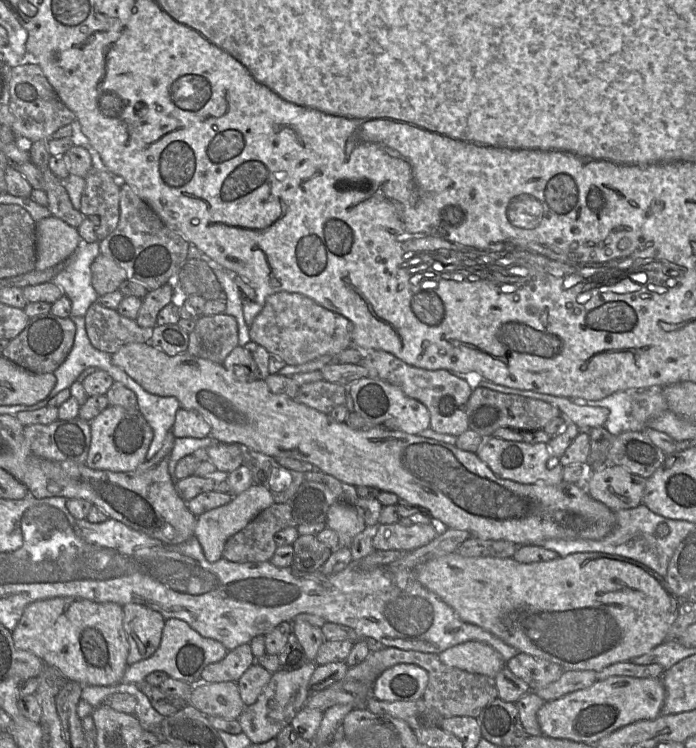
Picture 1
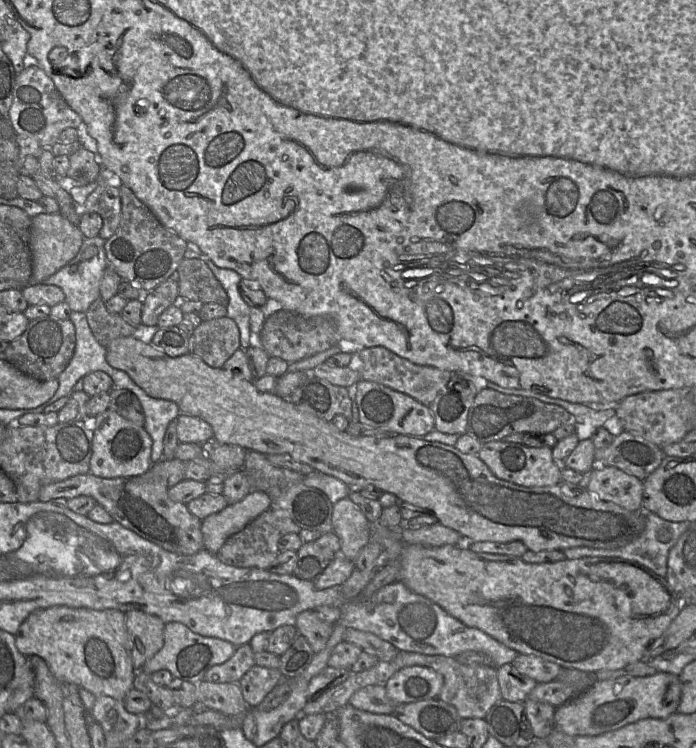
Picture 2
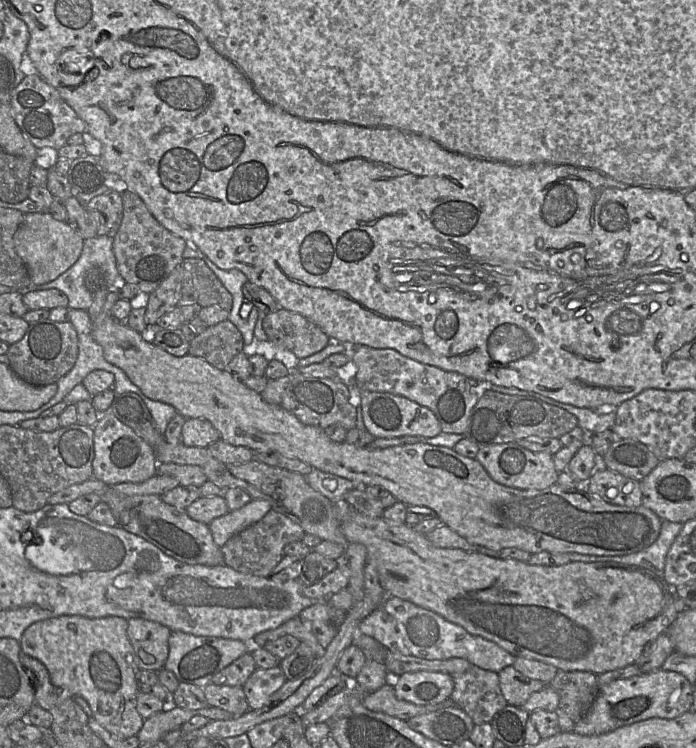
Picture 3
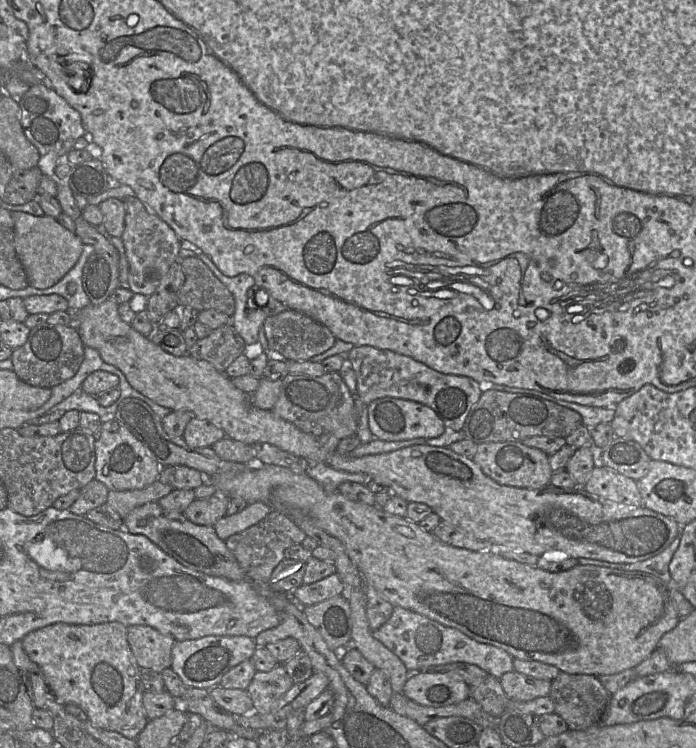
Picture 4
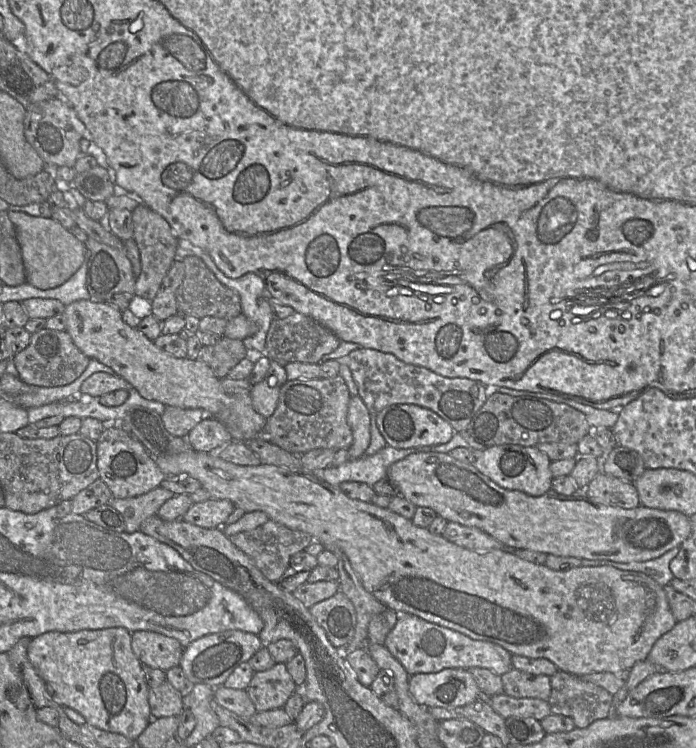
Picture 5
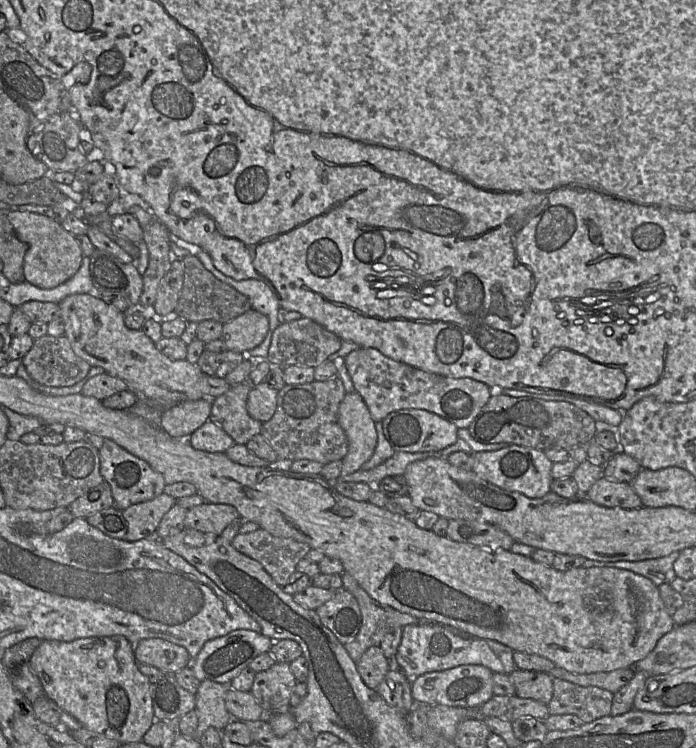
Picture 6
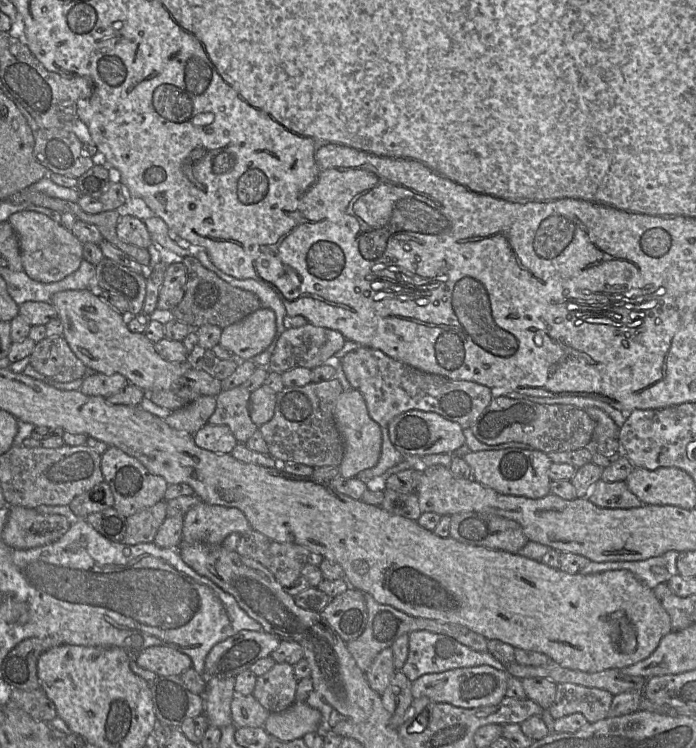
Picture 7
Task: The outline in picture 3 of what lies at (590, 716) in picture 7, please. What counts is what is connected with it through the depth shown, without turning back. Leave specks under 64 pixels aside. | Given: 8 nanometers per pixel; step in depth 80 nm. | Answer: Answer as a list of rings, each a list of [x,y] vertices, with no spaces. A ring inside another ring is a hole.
[[[561,671],[549,684],[559,695],[555,712],[563,732],[572,732],[589,711],[599,691],[600,684],[595,673],[589,671]]]

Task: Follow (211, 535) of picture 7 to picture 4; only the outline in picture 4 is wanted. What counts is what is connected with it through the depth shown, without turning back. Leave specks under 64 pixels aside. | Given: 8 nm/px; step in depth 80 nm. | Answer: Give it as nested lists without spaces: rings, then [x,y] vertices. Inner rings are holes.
[[[217,492],[208,498],[195,499],[183,513],[194,524],[214,526],[219,519],[226,515],[229,501],[229,496]]]

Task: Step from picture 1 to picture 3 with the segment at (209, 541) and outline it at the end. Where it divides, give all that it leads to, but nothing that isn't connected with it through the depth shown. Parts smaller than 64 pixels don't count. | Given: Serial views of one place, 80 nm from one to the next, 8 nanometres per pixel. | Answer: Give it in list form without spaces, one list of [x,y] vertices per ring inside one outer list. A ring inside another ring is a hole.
[[[251,499],[243,507],[215,518],[208,524],[215,544],[221,548],[230,538],[258,522],[271,509],[267,500]]]

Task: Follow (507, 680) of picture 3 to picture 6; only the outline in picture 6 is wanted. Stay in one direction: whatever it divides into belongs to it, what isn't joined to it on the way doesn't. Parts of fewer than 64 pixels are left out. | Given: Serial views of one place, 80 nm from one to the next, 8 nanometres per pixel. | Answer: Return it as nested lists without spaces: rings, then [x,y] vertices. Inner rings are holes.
[[[515,669],[509,674],[515,686],[515,694],[520,698],[531,698],[546,705],[553,696],[553,677],[547,672]]]

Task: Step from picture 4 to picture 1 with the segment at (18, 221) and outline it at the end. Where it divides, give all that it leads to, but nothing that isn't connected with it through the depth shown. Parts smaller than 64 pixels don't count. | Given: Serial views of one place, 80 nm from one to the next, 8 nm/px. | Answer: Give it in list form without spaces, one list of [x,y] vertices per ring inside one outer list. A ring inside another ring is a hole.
[[[51,215],[36,223],[35,270],[46,270],[68,259],[81,243],[78,229]]]

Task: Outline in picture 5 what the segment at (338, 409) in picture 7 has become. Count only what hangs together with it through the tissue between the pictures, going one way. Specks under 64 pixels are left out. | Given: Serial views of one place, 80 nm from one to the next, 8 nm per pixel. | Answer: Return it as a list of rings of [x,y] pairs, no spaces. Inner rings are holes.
[[[352,396],[347,422],[353,434],[353,443],[348,449],[349,459],[356,460],[365,455],[371,441],[371,414],[360,396]]]

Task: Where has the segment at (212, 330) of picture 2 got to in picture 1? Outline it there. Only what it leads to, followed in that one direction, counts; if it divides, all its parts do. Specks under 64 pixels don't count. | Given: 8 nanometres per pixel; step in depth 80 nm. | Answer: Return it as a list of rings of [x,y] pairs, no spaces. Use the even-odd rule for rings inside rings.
[[[227,314],[200,316],[194,328],[202,343],[202,358],[223,364],[229,353],[238,346],[236,319]]]

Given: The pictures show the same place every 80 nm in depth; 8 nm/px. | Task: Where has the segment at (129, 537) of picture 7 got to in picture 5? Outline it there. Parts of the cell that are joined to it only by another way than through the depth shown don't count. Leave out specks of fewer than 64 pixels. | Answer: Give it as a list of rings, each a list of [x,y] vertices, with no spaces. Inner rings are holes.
[[[159,486],[145,494],[131,498],[114,498],[109,505],[116,509],[124,518],[125,531],[139,531],[144,520],[156,515],[160,507],[175,494]]]

